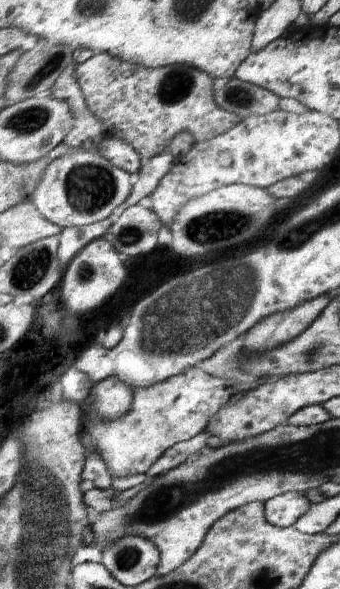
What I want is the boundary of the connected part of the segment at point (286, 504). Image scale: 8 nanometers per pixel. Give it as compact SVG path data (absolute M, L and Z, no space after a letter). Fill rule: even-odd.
M287 491L264 503L265 518L277 527L290 527L311 505L302 492Z

